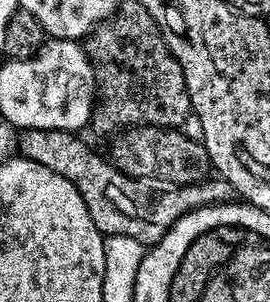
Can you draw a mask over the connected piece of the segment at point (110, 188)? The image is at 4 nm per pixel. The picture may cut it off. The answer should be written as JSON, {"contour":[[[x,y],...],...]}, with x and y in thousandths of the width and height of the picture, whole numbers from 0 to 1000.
{"contour":[[[96,427],[70,454],[70,507],[81,520],[111,520],[130,540],[159,540],[159,553],[189,553],[204,579],[233,579],[233,593],[248,593],[248,606],[263,606],[278,632],[307,646],[307,672],[322,672],[322,699],[337,725],[352,725],[352,752],[367,752],[367,765],[389,785],[470,778],[541,818],[563,818],[596,798],[604,778],[619,778],[619,765],[633,765],[633,752],[678,712],[793,672],[859,666],[878,652],[870,619],[856,619],[856,606],[815,593],[763,593],[704,613],[637,613],[556,586],[474,586],[467,573],[437,566],[378,510],[374,523],[281,437],[252,440],[215,427]]]}

